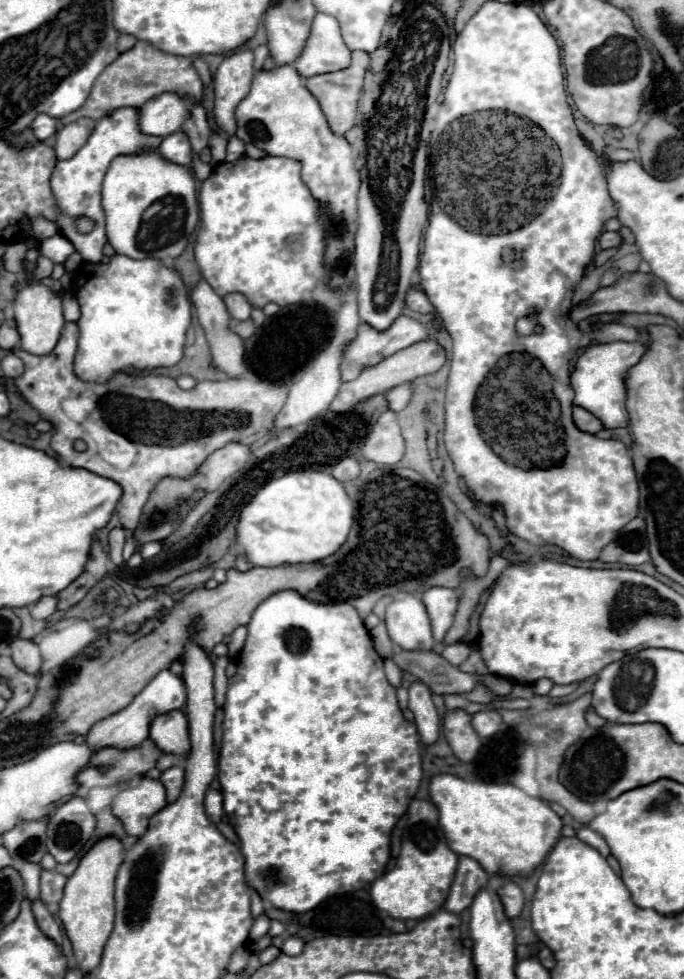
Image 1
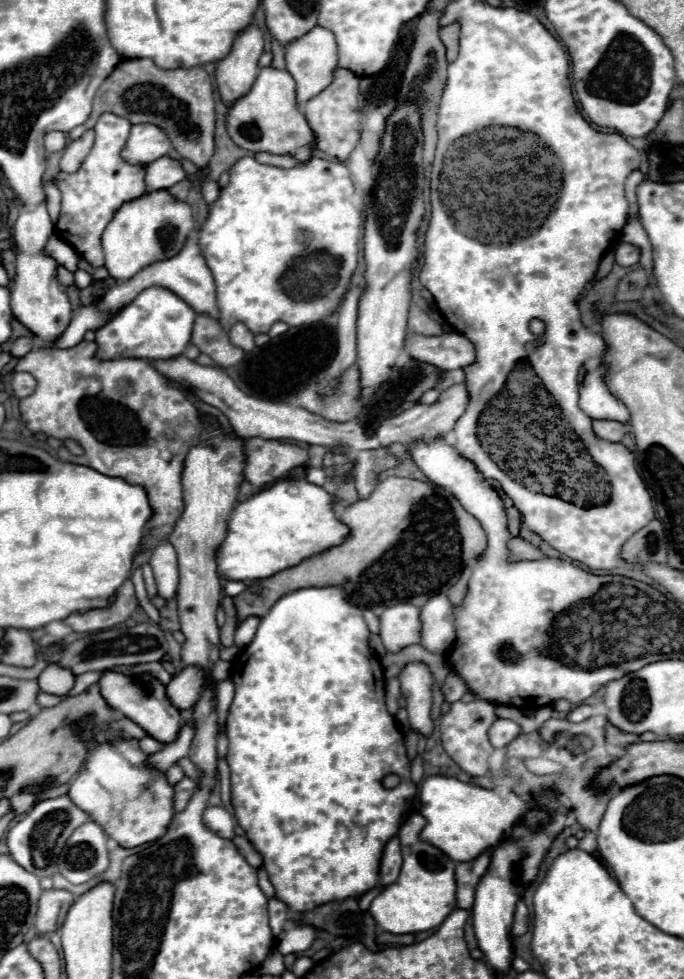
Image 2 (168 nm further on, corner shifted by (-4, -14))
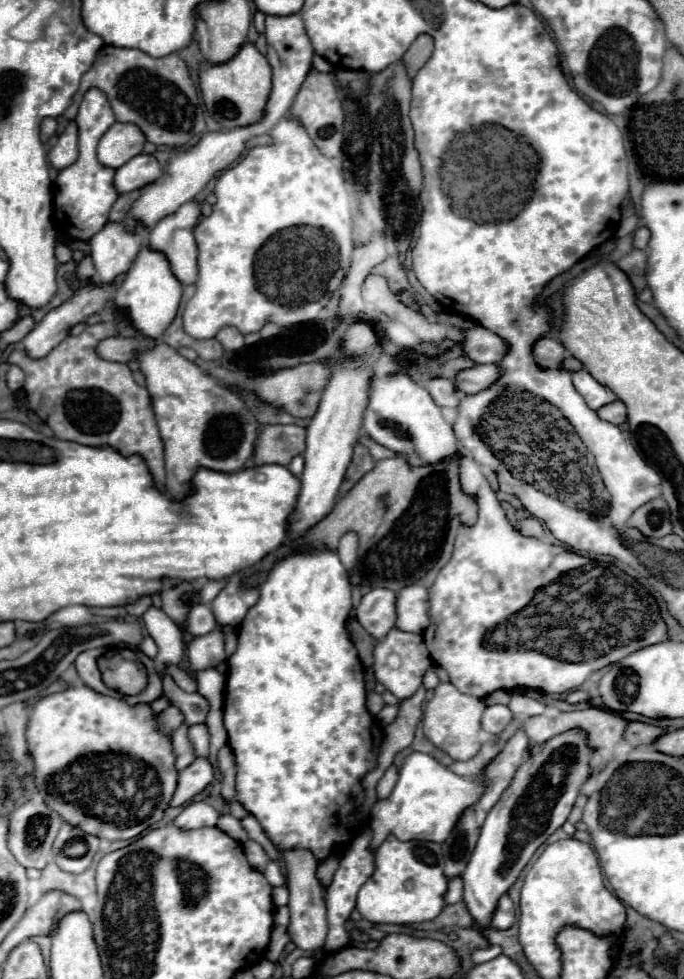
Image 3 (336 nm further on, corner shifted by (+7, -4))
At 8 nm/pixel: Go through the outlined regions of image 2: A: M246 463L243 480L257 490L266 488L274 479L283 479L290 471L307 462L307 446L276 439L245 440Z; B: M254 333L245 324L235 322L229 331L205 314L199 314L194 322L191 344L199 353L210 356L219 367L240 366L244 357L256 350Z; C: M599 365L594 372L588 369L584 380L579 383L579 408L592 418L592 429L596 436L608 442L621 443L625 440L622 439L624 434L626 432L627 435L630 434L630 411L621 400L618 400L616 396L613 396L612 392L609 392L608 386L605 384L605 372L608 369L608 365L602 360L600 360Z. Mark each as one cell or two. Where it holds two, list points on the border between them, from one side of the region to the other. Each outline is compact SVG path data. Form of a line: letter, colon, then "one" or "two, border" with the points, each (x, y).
A: one
B: two, border (229, 331), (228, 338), (248, 354)
C: two, border (593, 421), (595, 419), (609, 419), (628, 425)

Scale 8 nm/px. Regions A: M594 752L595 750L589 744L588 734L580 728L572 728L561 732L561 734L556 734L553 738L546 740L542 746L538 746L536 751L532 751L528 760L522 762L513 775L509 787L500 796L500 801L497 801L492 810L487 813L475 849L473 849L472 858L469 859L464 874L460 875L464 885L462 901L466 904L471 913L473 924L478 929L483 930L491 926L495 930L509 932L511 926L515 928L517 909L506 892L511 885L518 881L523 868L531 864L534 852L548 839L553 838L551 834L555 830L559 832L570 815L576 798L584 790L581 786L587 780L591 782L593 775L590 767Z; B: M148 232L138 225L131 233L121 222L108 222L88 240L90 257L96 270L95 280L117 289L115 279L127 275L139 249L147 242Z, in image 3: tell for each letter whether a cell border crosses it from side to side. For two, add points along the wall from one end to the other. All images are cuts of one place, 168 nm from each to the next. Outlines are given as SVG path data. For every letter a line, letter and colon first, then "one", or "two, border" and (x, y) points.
A: two, border (505, 894), (503, 893), (496, 902), (490, 918), (490, 925)
B: one

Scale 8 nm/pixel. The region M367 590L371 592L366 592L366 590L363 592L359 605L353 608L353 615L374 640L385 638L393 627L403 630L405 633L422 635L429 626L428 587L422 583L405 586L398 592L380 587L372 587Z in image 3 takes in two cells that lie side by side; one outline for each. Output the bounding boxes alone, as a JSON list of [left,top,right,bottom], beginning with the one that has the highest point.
[[395,583,429,635],[353,587,396,640]]

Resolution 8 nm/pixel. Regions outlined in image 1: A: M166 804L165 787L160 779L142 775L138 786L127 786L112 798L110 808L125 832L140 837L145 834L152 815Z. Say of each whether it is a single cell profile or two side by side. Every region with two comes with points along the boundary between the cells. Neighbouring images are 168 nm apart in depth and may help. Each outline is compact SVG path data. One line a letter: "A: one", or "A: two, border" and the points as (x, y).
A: one

